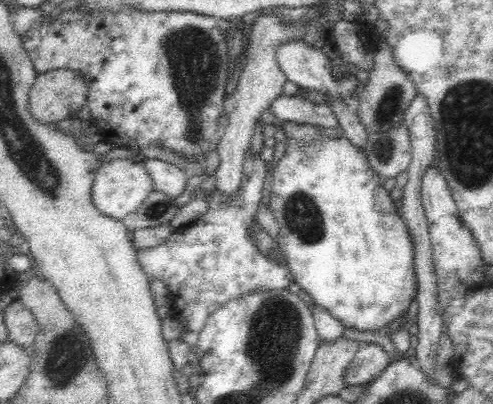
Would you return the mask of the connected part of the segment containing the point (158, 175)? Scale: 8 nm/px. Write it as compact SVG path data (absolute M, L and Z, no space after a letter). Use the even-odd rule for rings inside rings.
M146 159L143 163L152 176L154 190L175 199L185 191L189 177L182 169L161 159Z

